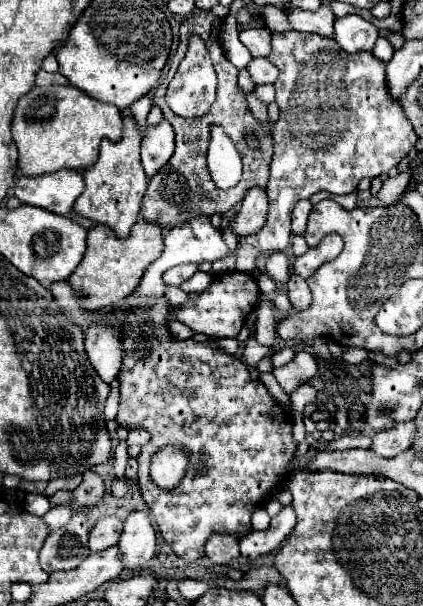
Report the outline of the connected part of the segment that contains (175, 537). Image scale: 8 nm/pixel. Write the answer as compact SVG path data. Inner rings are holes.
M162 295L154 307L146 307L146 309L128 309L126 313L118 313L118 317L122 317L122 345L124 345L124 361L122 361L122 369L118 373L118 381L120 381L120 411L116 415L116 421L126 427L128 431L136 431L136 429L144 429L150 433L150 441L142 447L140 455L136 457L138 459L138 485L140 485L140 493L146 501L146 505L150 507L150 513L152 513L152 519L156 521L156 525L160 527L160 533L164 537L164 541L170 545L170 549L180 555L184 561L192 563L196 561L198 557L204 555L204 543L206 539L212 535L212 533L238 533L240 537L244 537L246 533L252 531L252 525L250 525L250 515L252 511L258 507L258 505L264 505L268 499L274 497L274 491L278 487L284 485L284 467L288 465L292 453L296 451L296 443L292 439L292 421L290 417L286 417L282 405L278 405L272 395L268 393L268 389L260 383L260 381L252 381L250 379L250 371L248 367L232 357L232 355L226 355L218 349L214 349L210 343L196 343L194 339L186 339L186 341L180 341L176 339L170 329L168 329L168 315L170 315L170 305L168 305L168 299ZM164 445L184 445L184 449L188 451L188 471L186 471L186 477L180 481L180 485L176 489L158 489L158 485L154 485L154 481L150 481L150 473L148 473L148 467L150 467L150 461L152 461L152 455L162 449ZM198 463L204 463L206 469L204 471L198 471L196 465Z

